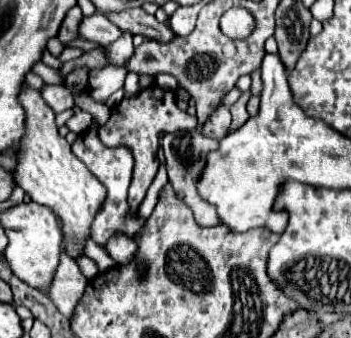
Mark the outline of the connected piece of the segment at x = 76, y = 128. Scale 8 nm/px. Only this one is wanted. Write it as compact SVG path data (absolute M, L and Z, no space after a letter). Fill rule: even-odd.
M79 111L79 113L75 113L75 115L67 121L67 127L69 127L69 131L73 131L73 133L83 133L85 127L89 127L89 123L91 123L91 115L85 113L85 111Z

